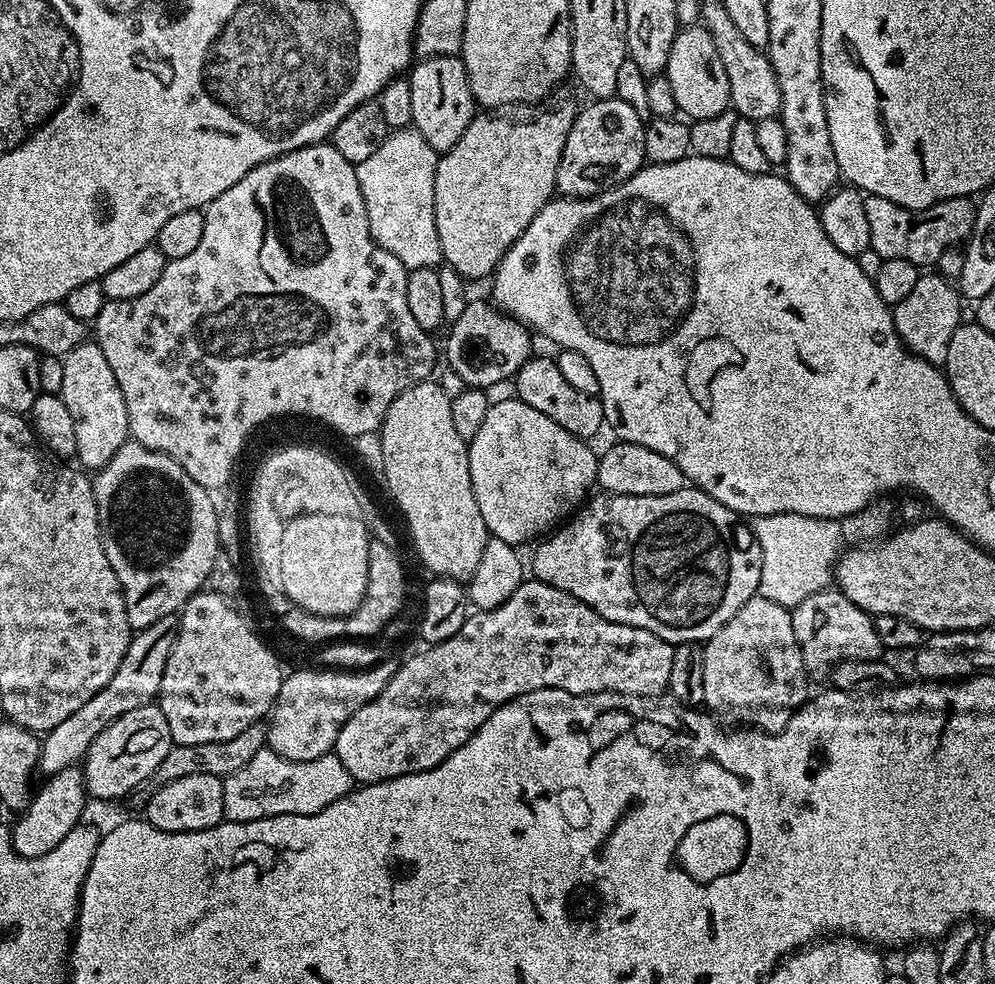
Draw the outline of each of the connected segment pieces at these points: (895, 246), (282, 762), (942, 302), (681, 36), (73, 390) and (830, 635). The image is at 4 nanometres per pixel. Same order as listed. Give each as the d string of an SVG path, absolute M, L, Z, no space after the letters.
M864 196L866 218L870 225L870 248L884 260L906 258L917 266L935 265L946 250L963 245L972 234L976 221L976 204L969 197L959 196L938 202L922 210L910 210L890 202L890 198Z
M265 747L242 770L223 777L224 815L229 821L241 824L247 820L261 820L278 814L318 814L338 798L352 791L354 781L350 770L342 766L335 754L314 758L310 762L294 762L274 754Z
M922 274L914 286L914 291L902 298L902 302L891 305L892 326L898 330L900 343L916 356L937 366L943 365L946 349L954 330L962 323L960 316L960 296L955 292L953 281L945 280L939 274Z
M684 26L670 46L670 58L666 75L670 87L674 89L674 102L685 117L692 120L714 118L714 114L729 111L731 98L730 84L727 81L725 67L718 56L714 40L703 26Z
M94 342L79 344L63 357L62 390L59 396L66 402L74 417L74 434L77 439L75 459L84 470L104 468L118 450L129 443L128 415L122 390L118 390L118 378L106 362L106 354Z
M829 586L820 592L810 594L810 598L802 598L796 608L791 609L794 638L798 638L798 650L802 650L802 662L809 673L827 673L839 660L879 660L885 655L884 643L878 638L875 619L862 611L846 594Z

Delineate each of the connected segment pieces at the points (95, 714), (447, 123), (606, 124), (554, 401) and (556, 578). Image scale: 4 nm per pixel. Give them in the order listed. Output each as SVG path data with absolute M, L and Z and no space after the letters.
M167 616L154 622L154 626L139 629L133 635L126 650L126 658L122 658L122 666L118 666L114 678L110 678L110 682L106 682L106 686L102 686L102 690L98 690L90 702L85 702L80 709L74 710L66 722L61 722L59 726L54 726L54 730L46 733L40 745L38 765L45 777L79 765L87 757L94 738L98 738L98 734L102 734L110 722L122 718L122 714L130 714L130 710L138 710L138 706L153 703L159 697L162 674L172 653L172 643L176 641L177 627L177 617Z
M455 55L420 60L411 69L407 82L414 109L412 124L416 131L422 134L422 138L426 138L426 142L430 142L430 146L438 154L448 152L456 145L458 138L466 134L466 126L470 126L473 116L478 112L463 59Z
M593 99L592 104L588 104L585 108L581 107L577 111L574 122L570 126L570 134L566 134L566 146L562 150L562 158L558 162L558 178L556 179L556 191L561 197L564 198L583 198L586 196L597 196L598 193L606 191L608 188L612 188L615 184L621 184L626 182L626 178L630 178L634 175L639 168L644 167L646 161L644 158L644 151L646 150L646 138L644 137L644 125L645 121L638 114L638 110L634 110L634 106L630 106L627 102L622 102L618 99L610 100L597 100Z
M537 355L528 359L525 364L518 369L514 377L516 384L515 399L526 402L526 406L534 406L541 414L546 414L546 418L554 418L562 430L570 430L579 440L591 441L592 436L596 436L606 424L604 407L599 396L582 394L582 390L574 390L566 378L562 378L562 370L558 370L555 359Z
M685 486L682 490L674 490L674 494L657 496L599 495L593 495L571 519L561 523L555 531L545 535L535 545L537 548L532 560L530 556L530 572L535 579L546 582L558 590L566 590L566 594L578 598L578 602L590 606L610 622L650 630L650 634L658 634L658 638L670 642L673 646L707 642L714 634L718 634L718 630L722 630L722 626L726 626L726 622L730 622L730 618L734 618L734 614L738 614L738 610L742 610L742 606L749 598L759 593L762 578L762 550L758 546L756 536L752 533L751 527L737 516L734 510L722 506L722 502L710 498L710 494L706 494L700 488Z

